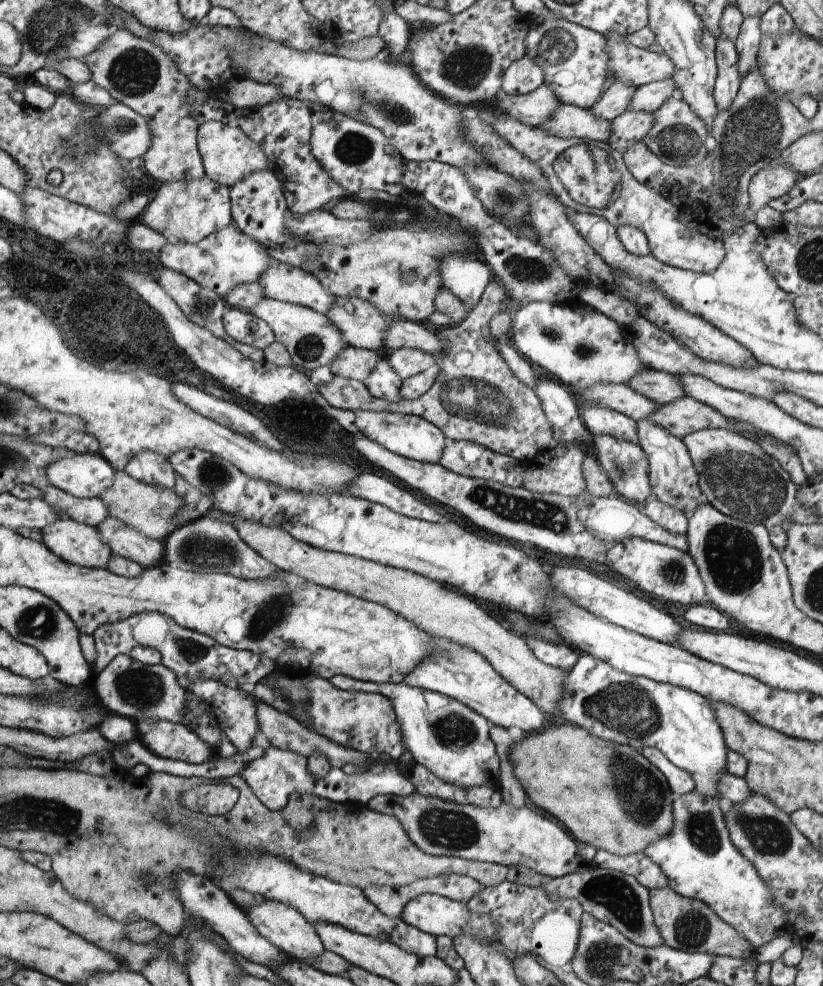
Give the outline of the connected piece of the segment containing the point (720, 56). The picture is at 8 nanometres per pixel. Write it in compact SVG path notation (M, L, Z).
M724 37L717 40L716 53L717 80L713 93L717 108L727 110L736 97L741 75L735 42Z

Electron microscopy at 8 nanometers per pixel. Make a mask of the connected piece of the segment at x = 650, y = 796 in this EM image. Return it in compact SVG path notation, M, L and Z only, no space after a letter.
M550 718L543 728L536 730L536 732L526 733L522 740L516 742L514 746L510 748L508 758L510 758L510 764L512 764L512 768L514 768L514 774L516 774L518 782L522 784L525 794L528 795L532 803L538 806L540 811L544 814L549 813L554 816L556 820L560 820L560 822L564 824L564 827L568 828L568 832L572 832L572 836L580 843L591 845L597 850L606 850L617 856L629 856L630 854L643 853L644 848L648 848L650 844L653 844L656 840L660 840L662 836L667 836L668 832L672 831L674 818L672 818L671 809L677 792L672 790L666 777L659 772L659 769L656 768L655 765L652 765L640 751L630 746L604 740L604 738L600 738L600 736L588 732L586 728L581 728L580 726L561 721L560 719Z

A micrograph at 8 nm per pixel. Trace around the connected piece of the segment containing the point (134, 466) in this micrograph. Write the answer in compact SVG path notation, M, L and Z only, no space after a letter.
M141 451L131 459L123 472L148 485L159 485L168 489L175 487L175 470L162 453Z

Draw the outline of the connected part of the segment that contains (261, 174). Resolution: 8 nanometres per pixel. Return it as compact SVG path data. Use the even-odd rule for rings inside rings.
M261 169L246 175L239 183L231 187L231 216L233 225L252 237L259 244L272 248L274 252L288 252L288 264L301 268L307 263L314 263L321 254L321 248L317 243L310 243L305 239L295 236L287 229L286 212L287 203L278 178L270 169Z

